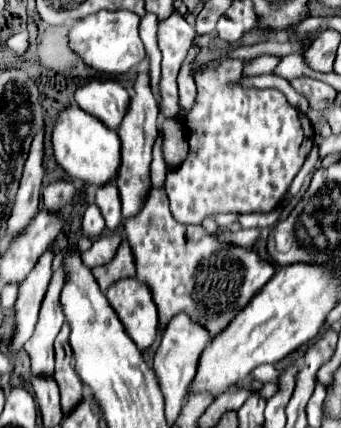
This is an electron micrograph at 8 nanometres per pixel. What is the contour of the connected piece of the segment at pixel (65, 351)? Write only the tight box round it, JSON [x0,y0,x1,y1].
[54,322,82,412]

